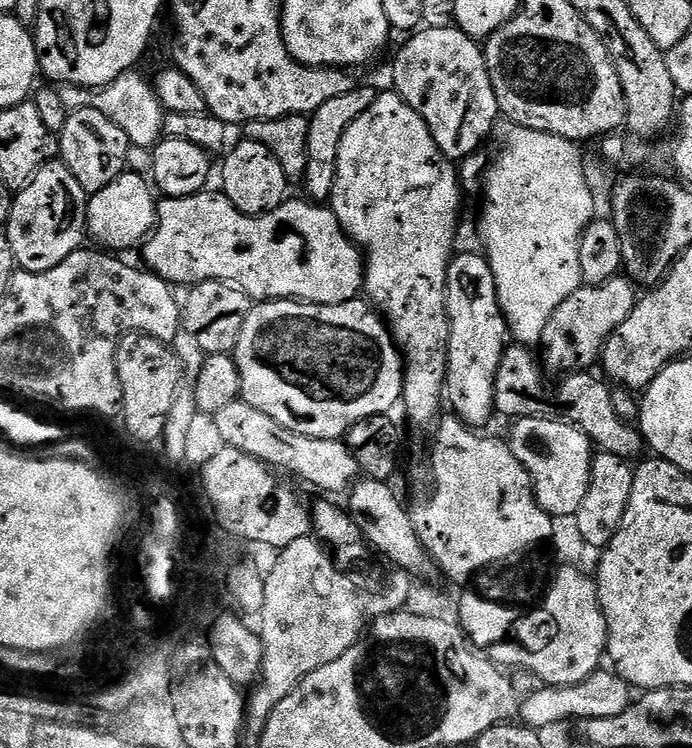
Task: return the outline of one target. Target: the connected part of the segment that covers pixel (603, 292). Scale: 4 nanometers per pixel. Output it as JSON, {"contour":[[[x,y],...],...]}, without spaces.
{"contour":[[[624,274],[610,278],[610,282],[604,282],[602,286],[581,286],[574,290],[574,294],[554,310],[550,322],[546,322],[546,330],[538,345],[543,367],[549,373],[563,374],[595,369],[595,364],[597,367],[601,363],[604,343],[618,326],[622,326],[622,322],[626,322],[626,318],[630,318],[637,299],[637,285]]]}

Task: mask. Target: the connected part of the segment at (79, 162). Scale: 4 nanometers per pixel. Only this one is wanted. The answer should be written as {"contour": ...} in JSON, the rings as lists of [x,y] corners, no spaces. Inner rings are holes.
{"contour":[[[78,108],[69,111],[66,126],[58,134],[58,156],[64,165],[78,178],[78,186],[89,194],[106,190],[114,178],[118,178],[128,168],[129,142],[126,134],[101,114],[98,110]]]}

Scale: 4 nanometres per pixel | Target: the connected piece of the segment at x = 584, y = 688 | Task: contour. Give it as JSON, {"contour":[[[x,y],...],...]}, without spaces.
{"contour":[[[601,668],[582,683],[570,687],[553,688],[542,686],[528,699],[521,701],[518,716],[521,723],[529,728],[539,729],[556,723],[579,722],[596,718],[617,717],[628,709],[634,699],[630,684],[626,683],[615,671]]]}

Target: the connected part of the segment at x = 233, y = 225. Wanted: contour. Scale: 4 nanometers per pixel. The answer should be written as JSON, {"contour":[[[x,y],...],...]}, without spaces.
{"contour":[[[196,192],[192,196],[183,196],[177,200],[164,198],[159,201],[156,209],[156,227],[150,239],[143,245],[143,263],[157,276],[167,280],[173,286],[191,286],[201,284],[207,280],[225,280],[228,284],[235,284],[242,288],[246,295],[252,297],[256,302],[267,302],[270,300],[299,300],[305,304],[341,304],[357,299],[361,295],[364,287],[364,254],[356,247],[356,244],[342,230],[338,218],[333,214],[331,207],[325,206],[320,202],[313,202],[307,198],[295,200],[289,198],[282,206],[278,206],[273,212],[267,212],[261,216],[247,216],[242,214],[227,198],[223,192]]]}

